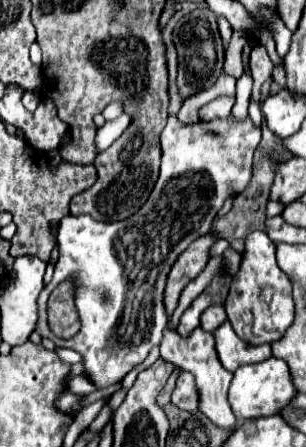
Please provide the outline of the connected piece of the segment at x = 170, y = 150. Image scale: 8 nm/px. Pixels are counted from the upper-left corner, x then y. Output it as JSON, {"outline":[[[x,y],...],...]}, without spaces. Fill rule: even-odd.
{"outline":[[[170,116],[160,136],[160,178],[146,204],[134,216],[112,224],[96,222],[92,216],[64,216],[60,220],[60,258],[54,278],[38,298],[36,332],[54,340],[56,346],[80,352],[86,374],[98,388],[120,382],[148,356],[152,346],[160,344],[166,328],[164,284],[168,272],[198,236],[212,230],[212,220],[224,200],[238,196],[248,186],[260,136],[260,128],[250,118],[236,120],[228,116],[212,122],[180,124],[176,116]],[[66,278],[74,278],[78,284],[74,302],[82,320],[82,330],[70,340],[52,334],[46,304],[50,292]]]}

